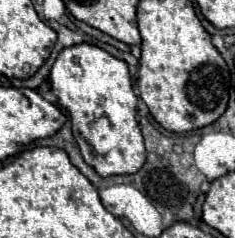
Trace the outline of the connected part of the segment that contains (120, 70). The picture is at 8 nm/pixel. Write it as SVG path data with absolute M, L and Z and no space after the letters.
M89 43L73 45L57 55L49 83L59 107L69 113L73 136L84 161L101 177L137 173L143 167L147 153L135 119L137 97L125 61Z

